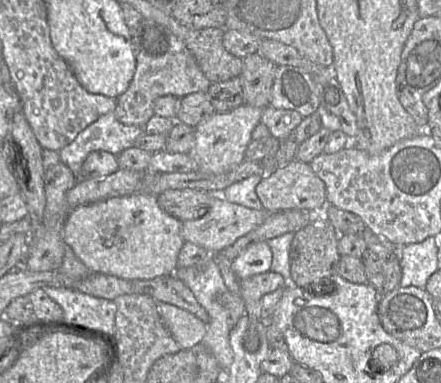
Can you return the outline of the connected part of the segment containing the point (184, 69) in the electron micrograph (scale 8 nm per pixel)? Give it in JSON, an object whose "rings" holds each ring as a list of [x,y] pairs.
{"rings":[[[143,18],[131,35],[136,59],[134,76],[127,90],[117,98],[116,119],[124,125],[144,127],[154,115],[153,103],[162,96],[182,98],[192,93],[207,92],[210,86],[184,41],[164,26]]]}

